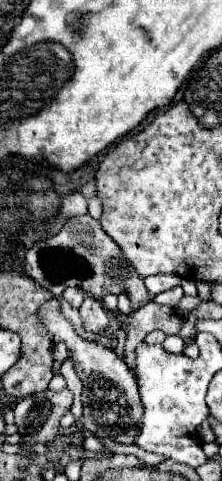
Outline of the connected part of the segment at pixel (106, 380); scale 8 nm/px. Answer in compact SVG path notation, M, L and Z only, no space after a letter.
M51 298L37 310L39 322L45 326L45 330L51 334L53 344L65 342L69 350L69 358L73 360L73 368L77 376L83 382L83 418L81 426L83 430L89 430L95 436L107 436L123 444L133 444L133 436L137 434L137 420L141 420L141 398L137 390L137 382L129 366L111 350L97 342L87 342L81 338L73 324L61 314L59 300Z

